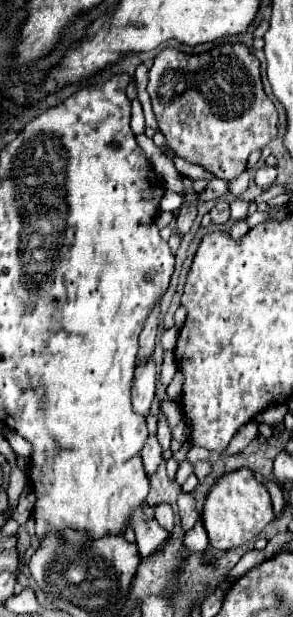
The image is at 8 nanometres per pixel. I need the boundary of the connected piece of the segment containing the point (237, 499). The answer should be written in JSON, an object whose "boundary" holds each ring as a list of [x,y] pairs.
{"boundary":[[[239,469],[229,475],[223,475],[211,489],[201,515],[211,547],[221,551],[245,545],[247,541],[257,537],[275,517],[267,489],[253,477],[249,469]]]}

